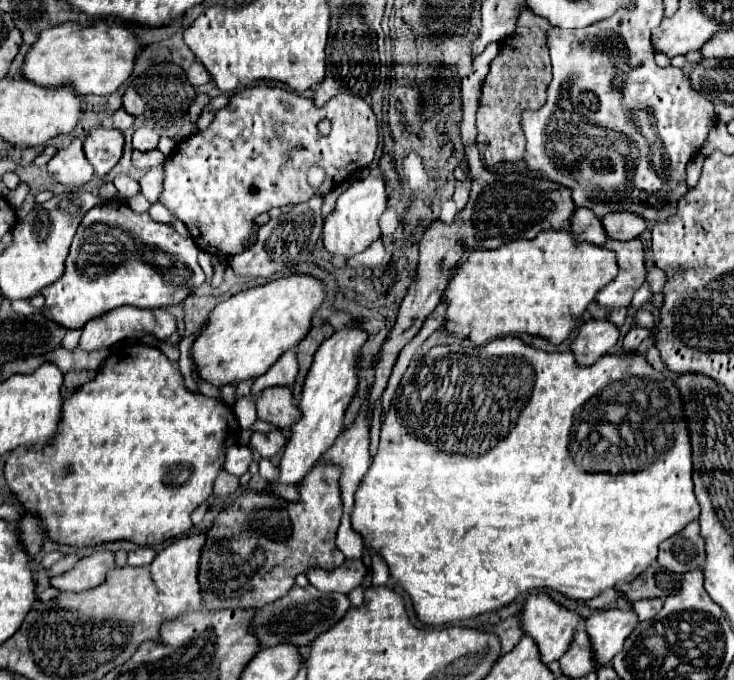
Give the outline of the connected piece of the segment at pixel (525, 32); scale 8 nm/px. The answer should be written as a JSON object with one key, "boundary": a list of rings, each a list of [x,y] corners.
{"boundary":[[[528,9],[522,11],[516,33],[502,43],[500,55],[492,61],[490,73],[486,75],[482,85],[482,97],[480,97],[478,117],[476,117],[478,143],[484,141],[480,139],[480,135],[502,135],[506,161],[510,163],[520,163],[526,149],[526,139],[522,135],[522,123],[520,123],[522,111],[538,109],[546,103],[546,85],[550,85],[552,79],[546,35],[552,29],[554,27],[546,23],[546,19],[534,15]]]}

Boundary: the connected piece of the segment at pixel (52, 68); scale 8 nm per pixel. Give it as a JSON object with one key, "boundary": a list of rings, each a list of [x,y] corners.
{"boundary":[[[66,21],[40,33],[38,41],[26,55],[22,75],[42,87],[72,83],[80,95],[110,95],[126,83],[140,51],[142,43],[138,35],[124,23],[100,23],[98,27],[82,27],[76,21]]]}

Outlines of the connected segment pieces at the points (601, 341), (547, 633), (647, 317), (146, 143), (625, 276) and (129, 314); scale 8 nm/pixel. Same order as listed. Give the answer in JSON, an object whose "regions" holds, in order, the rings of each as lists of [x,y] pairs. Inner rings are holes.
{"regions":[[[[592,319],[580,327],[572,343],[572,351],[576,355],[578,365],[592,365],[598,357],[606,355],[618,341],[620,329],[614,323]]],[[[538,593],[538,595],[526,597],[524,611],[522,611],[522,627],[538,643],[544,663],[554,663],[566,653],[566,647],[570,647],[570,639],[574,639],[574,631],[578,631],[578,627],[582,623],[584,623],[582,615],[562,607],[548,593]]],[[[640,309],[638,313],[636,313],[636,321],[634,321],[636,325],[642,325],[642,327],[650,327],[650,329],[654,329],[656,327],[656,317],[652,315],[652,311],[648,311],[648,309]]],[[[140,127],[134,131],[134,137],[132,137],[132,147],[134,149],[140,149],[140,151],[152,151],[158,147],[158,133],[150,127]]],[[[632,239],[632,241],[610,241],[604,247],[616,253],[620,271],[614,283],[606,285],[596,295],[596,303],[608,309],[628,307],[636,289],[646,281],[644,245],[640,243],[640,239]]],[[[118,307],[106,315],[100,315],[82,327],[80,349],[98,351],[108,349],[122,339],[140,339],[142,335],[156,329],[158,317],[152,309],[138,307]]]]}

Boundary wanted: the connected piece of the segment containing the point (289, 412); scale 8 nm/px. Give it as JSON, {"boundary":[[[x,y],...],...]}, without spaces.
{"boundary":[[[268,387],[256,397],[258,419],[268,421],[280,429],[290,429],[294,421],[302,417],[298,407],[294,405],[290,387]]]}

